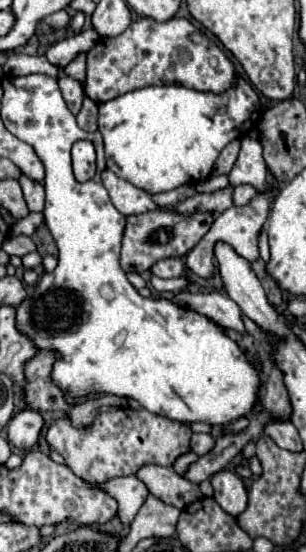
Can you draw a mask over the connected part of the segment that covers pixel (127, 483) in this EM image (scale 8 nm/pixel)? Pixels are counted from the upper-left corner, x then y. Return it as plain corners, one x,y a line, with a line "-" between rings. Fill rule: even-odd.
125,476
125,478
111,478
101,484
93,484
95,488
107,492
111,498
117,500
119,504
119,518
125,524
131,524
139,508
143,506
147,498
147,486
137,480
135,476

